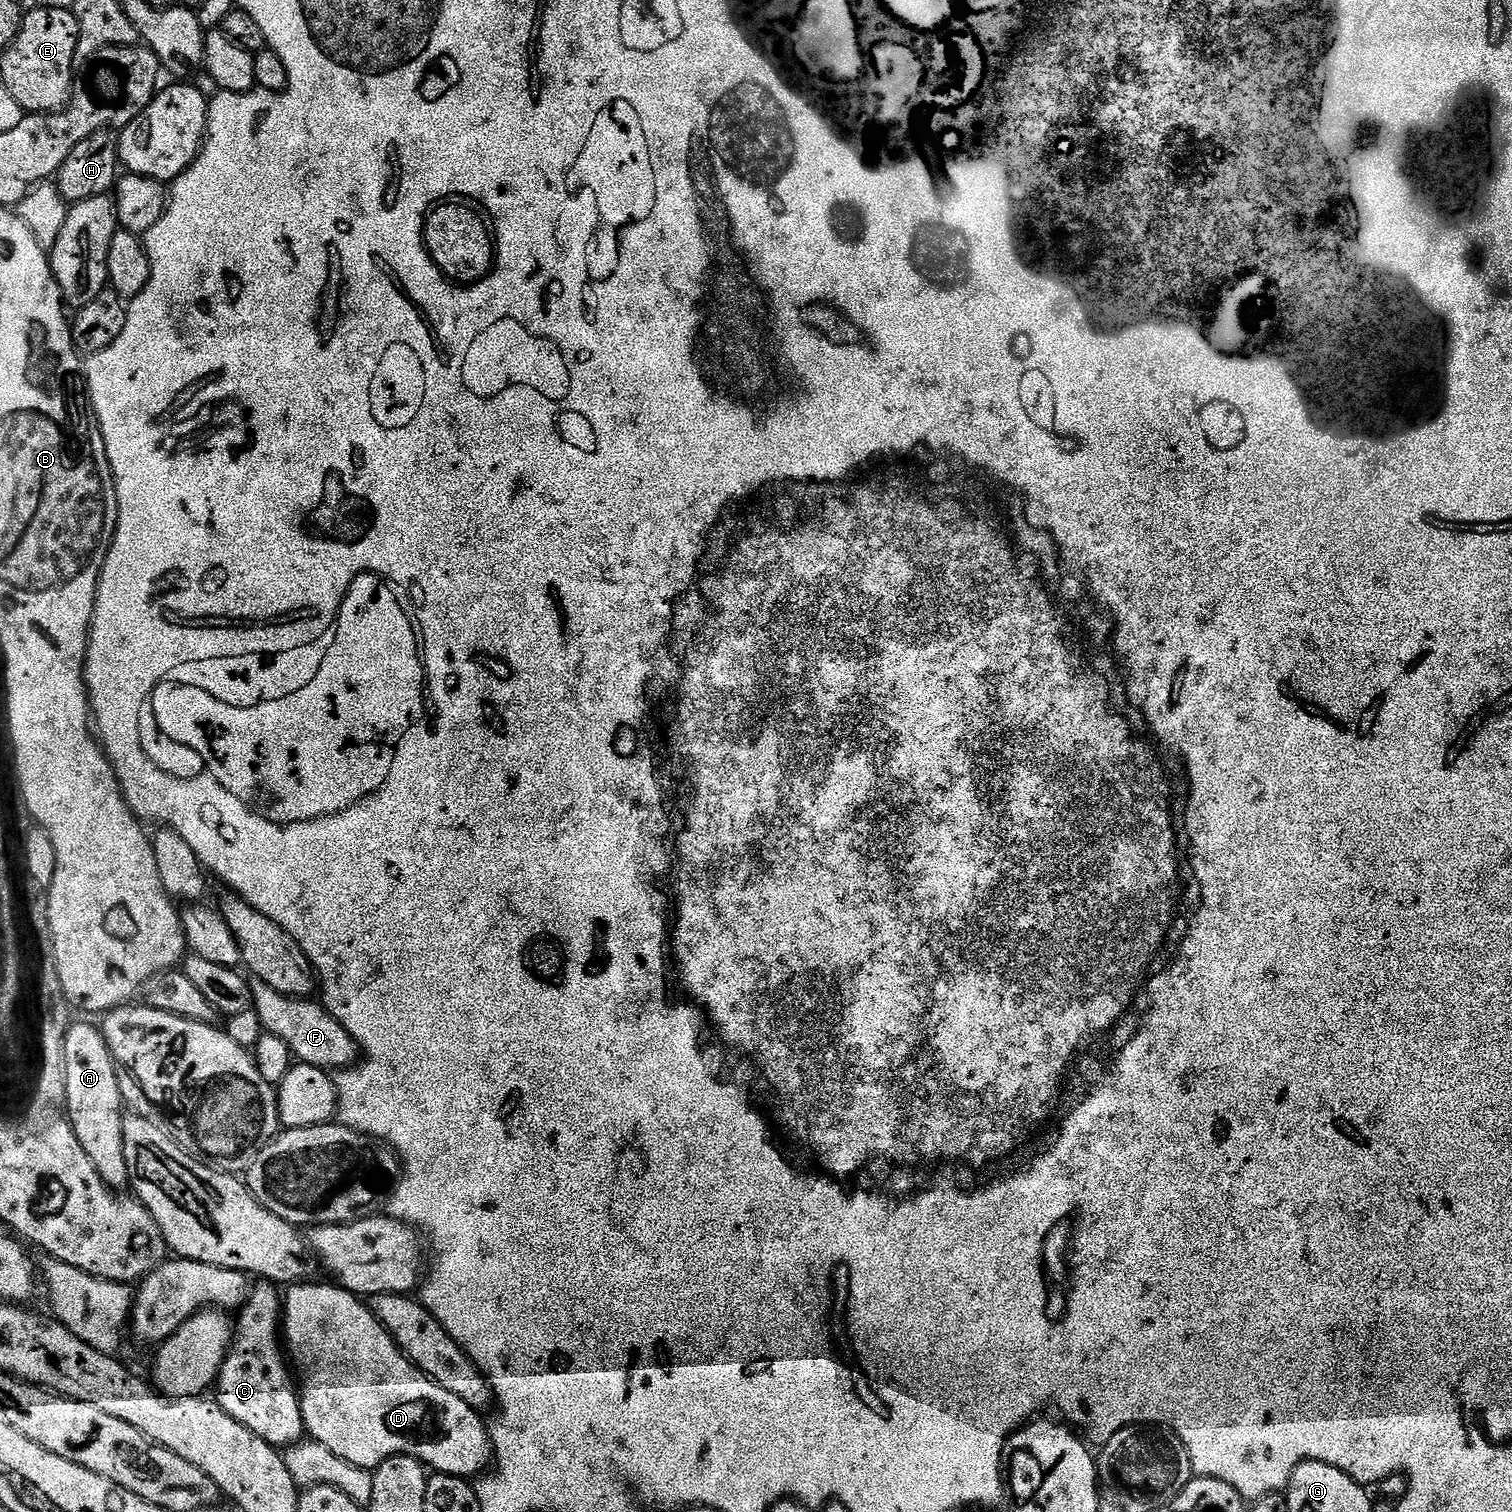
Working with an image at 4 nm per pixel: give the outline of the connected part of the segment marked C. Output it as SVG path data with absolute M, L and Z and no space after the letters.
M271 1283L257 1284L260 1285L257 1288L255 1285L249 1291L244 1307L239 1309L237 1316L240 1317L234 1320L234 1339L228 1357L224 1359L224 1365L220 1368L220 1377L215 1382L214 1399L222 1406L222 1410L226 1410L226 1414L230 1414L230 1418L234 1418L234 1422L242 1422L246 1430L258 1434L258 1438L262 1438L267 1444L271 1444L277 1450L284 1450L305 1439L304 1415L300 1409L298 1384L290 1371L290 1364L282 1347L281 1293Z

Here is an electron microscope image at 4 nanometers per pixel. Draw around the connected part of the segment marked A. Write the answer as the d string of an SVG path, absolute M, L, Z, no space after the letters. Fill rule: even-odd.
M73 1023L65 1034L64 1056L66 1119L104 1183L113 1190L127 1189L130 1181L122 1146L122 1122L126 1105L118 1082L116 1063L106 1046L103 1031L97 1025L95 1028L92 1024Z

